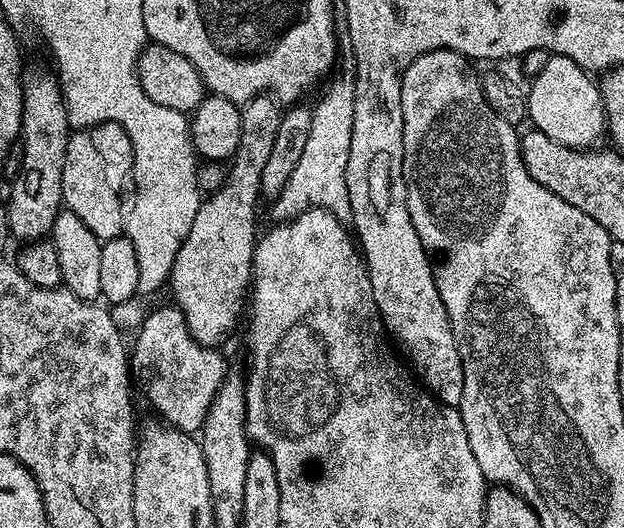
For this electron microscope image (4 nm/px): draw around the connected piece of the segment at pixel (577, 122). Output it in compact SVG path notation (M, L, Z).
M549 55L543 69L532 78L531 83L533 86L527 89L527 117L532 128L543 131L543 135L551 135L551 139L555 139L567 147L582 151L596 146L593 144L601 136L603 138L606 136L605 104L601 98L598 82L586 70L580 69L569 57Z

